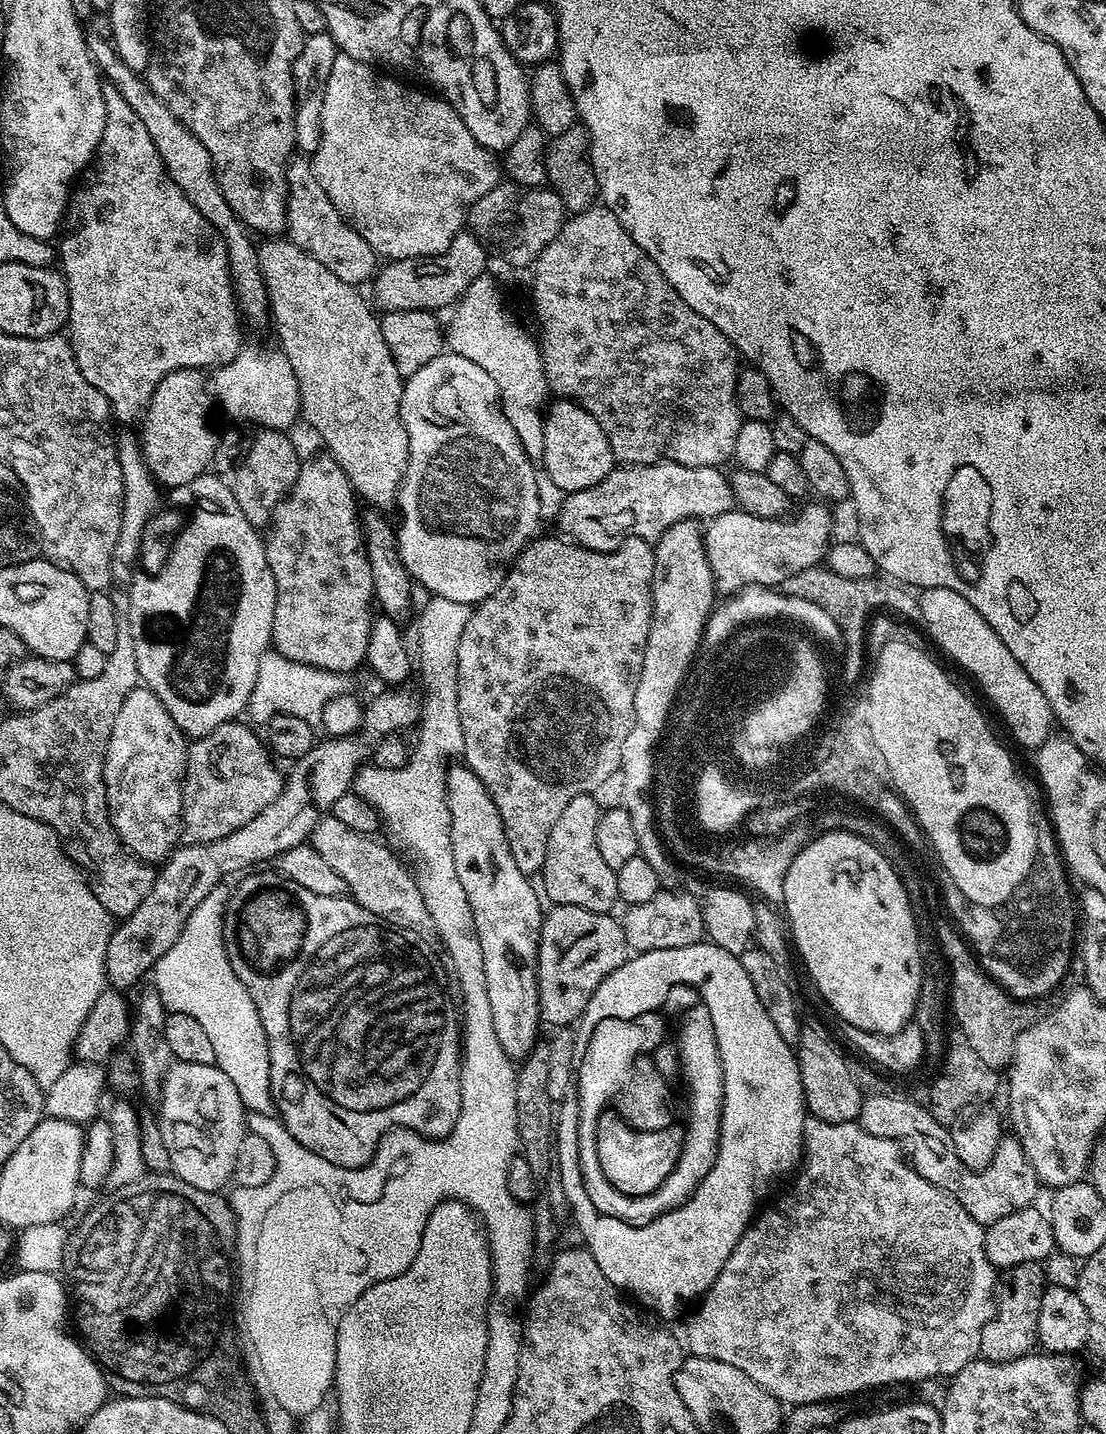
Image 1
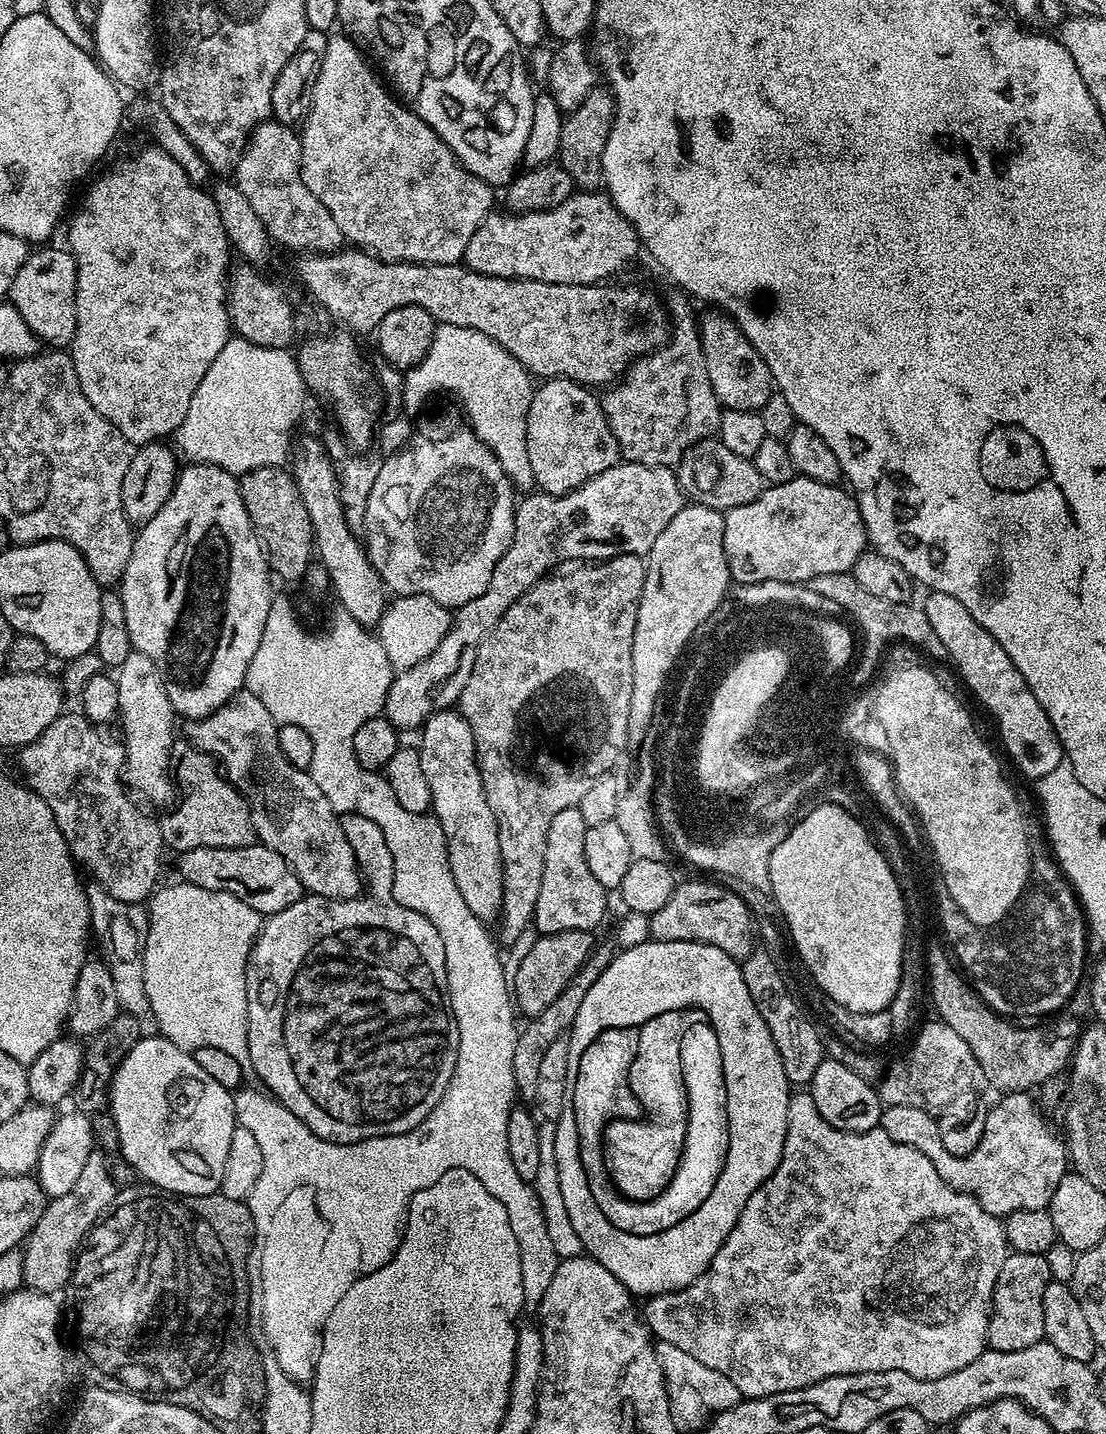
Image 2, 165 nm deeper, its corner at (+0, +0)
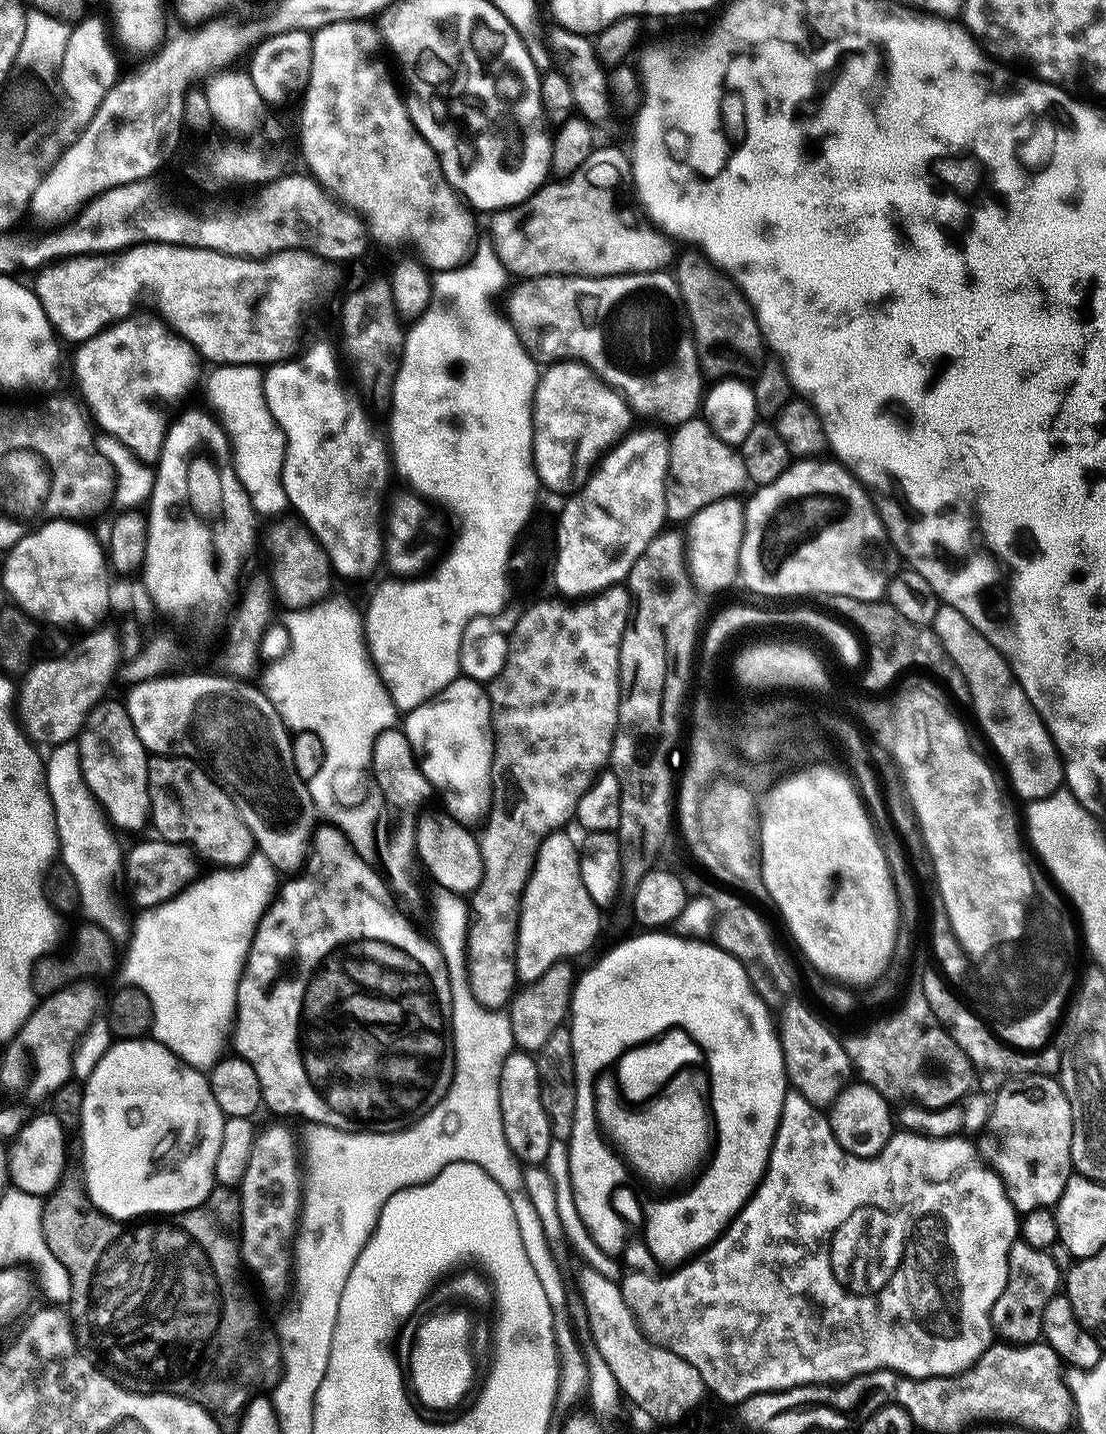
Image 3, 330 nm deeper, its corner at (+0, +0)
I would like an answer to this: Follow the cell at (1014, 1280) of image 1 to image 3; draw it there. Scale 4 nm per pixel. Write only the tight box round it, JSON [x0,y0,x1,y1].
[992,1242,1062,1344]

